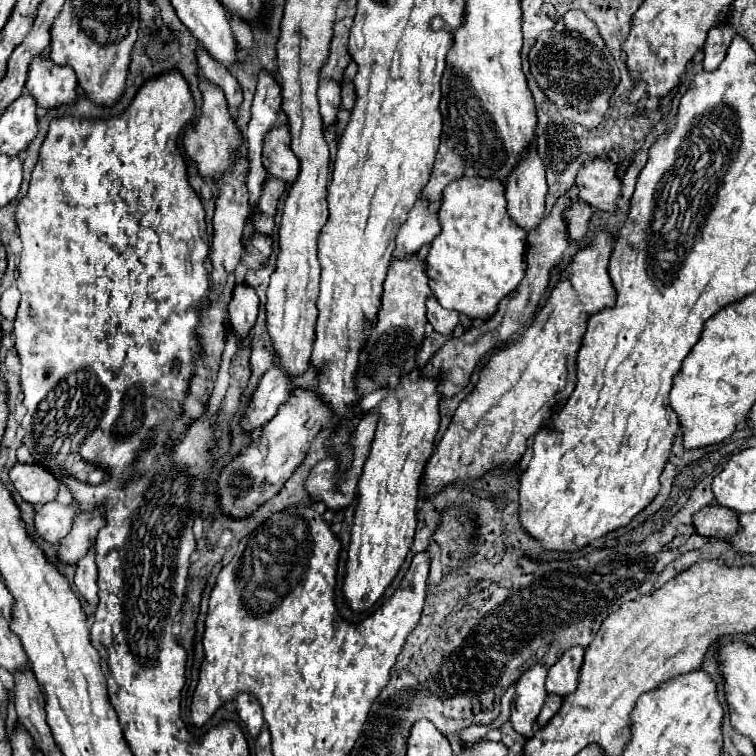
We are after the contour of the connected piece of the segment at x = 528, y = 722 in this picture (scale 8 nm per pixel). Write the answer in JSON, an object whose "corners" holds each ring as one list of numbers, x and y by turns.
{"corners":[[536,664,516,684,514,704,510,708,510,722,512,728,524,738,530,738,534,734,532,726,546,698,546,690,544,690,546,672,548,668,544,664]]}

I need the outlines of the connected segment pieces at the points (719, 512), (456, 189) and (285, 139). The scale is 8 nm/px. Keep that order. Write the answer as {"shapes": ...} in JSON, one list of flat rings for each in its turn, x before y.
{"shapes":[[[704,506,704,510,694,512,694,528,706,538,730,538,738,530,738,514,726,510,724,506]],[[462,176,450,182,438,218,442,232,434,238,426,258,430,288,436,298,426,300,426,314,436,332,450,336,458,324,458,312,486,320,496,312,498,302,522,282,526,232,508,218,502,182,488,178]],[[286,124,272,128,266,134,264,150,262,150,262,164,270,176,280,178,290,184,298,176,298,158,290,148,290,134,288,134]]]}

